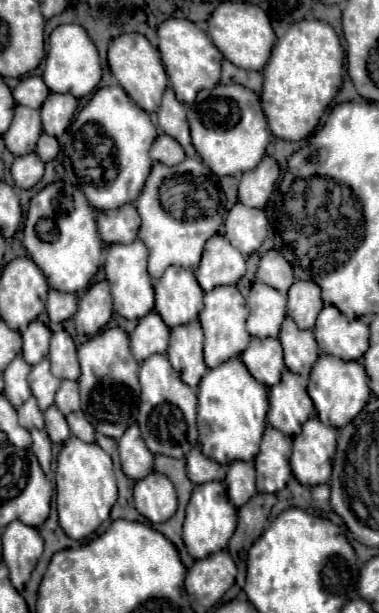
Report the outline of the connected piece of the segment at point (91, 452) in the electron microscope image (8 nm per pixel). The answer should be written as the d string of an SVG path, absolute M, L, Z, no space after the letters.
M70 436L58 454L56 470L56 504L62 530L74 540L88 538L110 516L116 496L118 490L110 456L98 444L86 444Z

